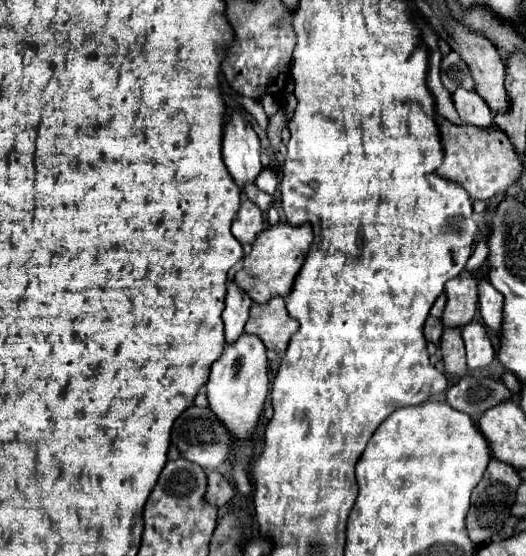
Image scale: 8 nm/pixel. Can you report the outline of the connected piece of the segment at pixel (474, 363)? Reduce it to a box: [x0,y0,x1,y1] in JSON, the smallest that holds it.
[463,322,495,368]

